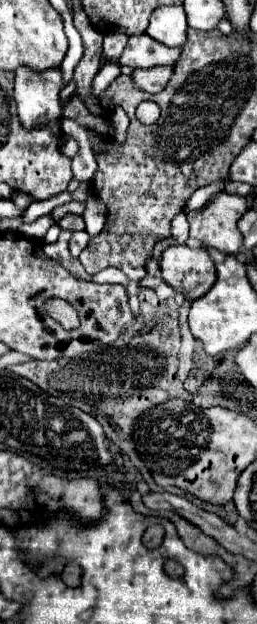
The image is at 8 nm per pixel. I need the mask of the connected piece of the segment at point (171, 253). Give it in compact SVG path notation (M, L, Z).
M188 244L166 248L160 258L160 272L164 282L186 300L200 298L216 282L216 266L206 248L192 248Z

